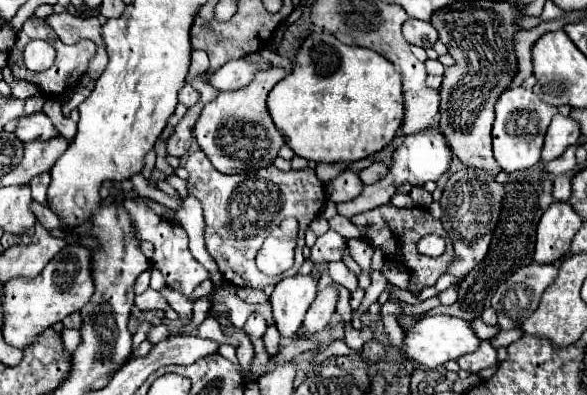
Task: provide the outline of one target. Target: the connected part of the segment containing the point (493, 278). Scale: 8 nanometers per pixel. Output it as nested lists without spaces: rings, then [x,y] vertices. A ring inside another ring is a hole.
[[[536,164],[528,170],[522,170],[522,172],[516,172],[514,174],[514,180],[506,184],[506,198],[504,198],[504,206],[502,206],[502,212],[500,212],[500,222],[494,230],[494,238],[492,238],[492,244],[490,244],[490,250],[486,254],[486,258],[458,284],[458,300],[452,304],[452,306],[440,306],[438,314],[450,314],[450,316],[458,316],[458,318],[464,318],[464,320],[476,320],[482,310],[490,308],[490,300],[492,300],[492,294],[494,290],[498,288],[500,282],[504,282],[514,270],[526,266],[526,264],[532,264],[534,262],[534,242],[536,242],[536,226],[538,226],[538,220],[542,216],[542,212],[552,204],[552,176],[542,172],[540,170],[542,164]]]

